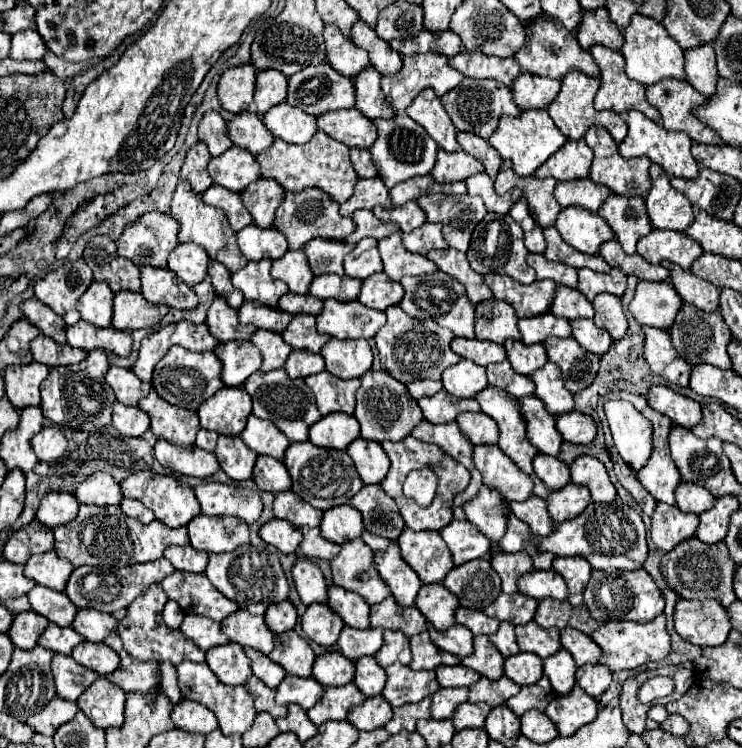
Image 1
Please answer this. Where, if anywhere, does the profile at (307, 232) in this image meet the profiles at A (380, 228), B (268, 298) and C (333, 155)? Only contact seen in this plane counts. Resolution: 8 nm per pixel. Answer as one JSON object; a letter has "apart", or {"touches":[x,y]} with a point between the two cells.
{"A":{"touches":[353,230]},"B":"apart","C":{"touches":[319,189]}}

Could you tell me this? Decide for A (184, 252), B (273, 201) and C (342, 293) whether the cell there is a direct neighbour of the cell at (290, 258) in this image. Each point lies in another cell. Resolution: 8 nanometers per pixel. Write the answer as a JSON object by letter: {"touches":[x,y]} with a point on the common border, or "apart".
{"A":"apart","B":"apart","C":{"touches":[310,283]}}

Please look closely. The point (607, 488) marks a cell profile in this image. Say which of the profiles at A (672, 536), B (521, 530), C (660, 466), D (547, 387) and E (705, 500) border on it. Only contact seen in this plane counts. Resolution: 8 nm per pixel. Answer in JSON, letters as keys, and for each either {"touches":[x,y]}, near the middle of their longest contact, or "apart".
{"A":"apart","B":{"touches":[604,501]},"C":"apart","D":"apart","E":"apart"}

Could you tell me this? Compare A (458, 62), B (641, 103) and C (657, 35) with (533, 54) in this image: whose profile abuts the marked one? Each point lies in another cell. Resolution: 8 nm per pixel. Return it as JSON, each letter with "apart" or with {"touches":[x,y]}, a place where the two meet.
{"A":{"touches":[517,62]},"B":{"touches":[595,61]},"C":"apart"}

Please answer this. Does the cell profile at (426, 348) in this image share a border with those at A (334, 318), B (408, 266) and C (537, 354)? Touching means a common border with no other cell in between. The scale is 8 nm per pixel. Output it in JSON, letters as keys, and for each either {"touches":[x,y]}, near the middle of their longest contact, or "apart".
{"A":{"touches":[384,323]},"B":"apart","C":"apart"}

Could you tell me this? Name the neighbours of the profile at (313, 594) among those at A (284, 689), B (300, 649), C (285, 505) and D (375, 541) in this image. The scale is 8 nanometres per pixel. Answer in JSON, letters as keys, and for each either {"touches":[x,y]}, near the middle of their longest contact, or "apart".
{"A":"apart","B":"apart","C":"apart","D":"apart"}

